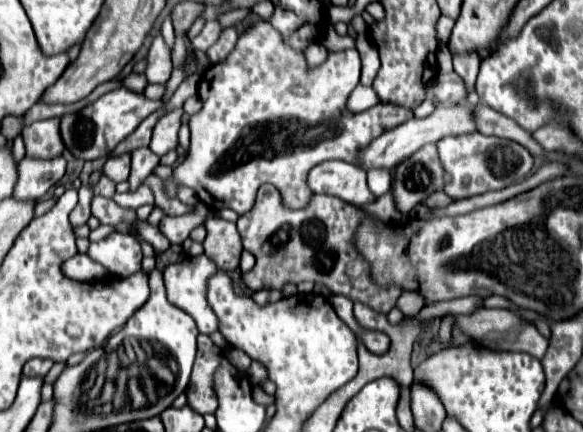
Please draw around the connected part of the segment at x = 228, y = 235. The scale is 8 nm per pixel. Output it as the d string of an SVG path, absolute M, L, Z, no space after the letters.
M207 219L207 239L203 241L205 255L215 261L219 269L233 271L239 267L241 259L241 237L235 227L235 223L229 223L225 219Z

